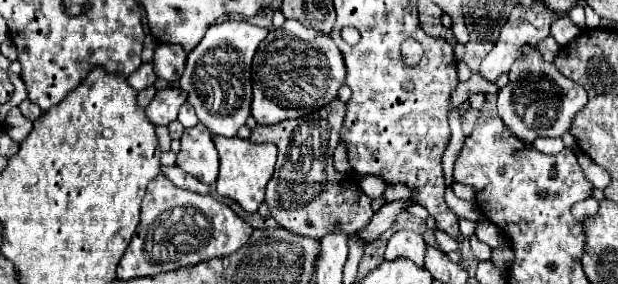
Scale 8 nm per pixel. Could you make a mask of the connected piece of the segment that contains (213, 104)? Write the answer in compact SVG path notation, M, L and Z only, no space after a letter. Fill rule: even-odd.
M222 22L208 28L200 44L188 54L186 70L180 78L180 88L188 92L188 104L196 110L198 120L220 136L236 136L238 128L246 124L252 104L250 66L258 44L268 34L266 28L248 22Z

